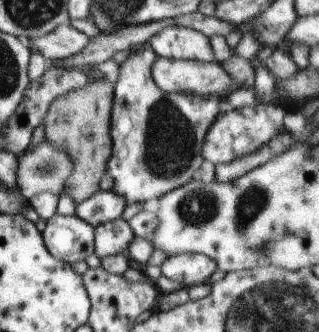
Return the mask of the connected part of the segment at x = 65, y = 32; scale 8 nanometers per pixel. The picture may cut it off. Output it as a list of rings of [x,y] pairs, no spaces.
[[[70,25],[57,26],[41,38],[26,41],[30,50],[40,52],[47,62],[74,58],[87,47],[90,38]]]

